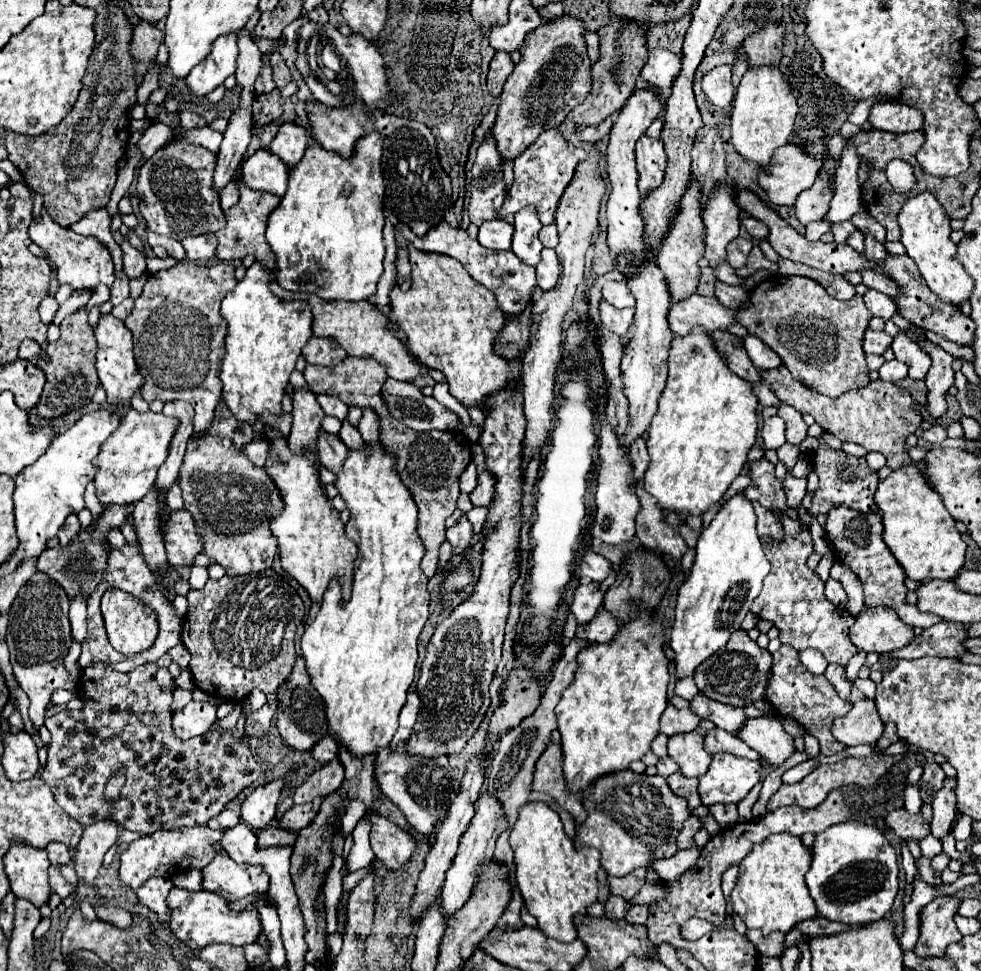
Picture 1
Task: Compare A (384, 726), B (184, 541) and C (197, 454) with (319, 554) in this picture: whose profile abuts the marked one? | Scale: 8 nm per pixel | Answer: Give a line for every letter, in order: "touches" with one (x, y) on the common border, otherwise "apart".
A: touches (352, 572)
B: apart
C: touches (282, 508)

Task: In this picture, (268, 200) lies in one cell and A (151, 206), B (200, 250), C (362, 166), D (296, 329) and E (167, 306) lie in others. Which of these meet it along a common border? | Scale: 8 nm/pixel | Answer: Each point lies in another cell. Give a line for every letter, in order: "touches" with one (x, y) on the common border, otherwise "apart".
A: touches (225, 224)
B: touches (216, 246)
C: touches (265, 236)
D: touches (264, 267)
E: touches (227, 262)

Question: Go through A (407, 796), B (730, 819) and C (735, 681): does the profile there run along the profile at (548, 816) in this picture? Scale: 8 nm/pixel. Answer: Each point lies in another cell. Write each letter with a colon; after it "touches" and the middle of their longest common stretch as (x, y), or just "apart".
A: apart
B: apart
C: apart

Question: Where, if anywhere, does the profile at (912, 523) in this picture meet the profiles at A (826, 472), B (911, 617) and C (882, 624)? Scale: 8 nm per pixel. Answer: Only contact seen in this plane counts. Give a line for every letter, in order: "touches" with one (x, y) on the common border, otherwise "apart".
A: touches (873, 498)
B: touches (888, 547)
C: apart

